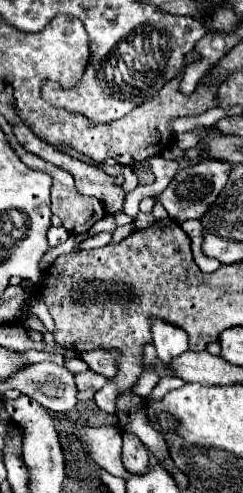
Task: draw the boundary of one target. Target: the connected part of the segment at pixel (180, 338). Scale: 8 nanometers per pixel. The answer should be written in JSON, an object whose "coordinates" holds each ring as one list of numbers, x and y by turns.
{"coordinates":[[155,318,151,322,151,334,153,334,153,346,157,350,157,356,163,358,163,362,169,362,173,356,179,356,189,350,187,332,169,322]]}

